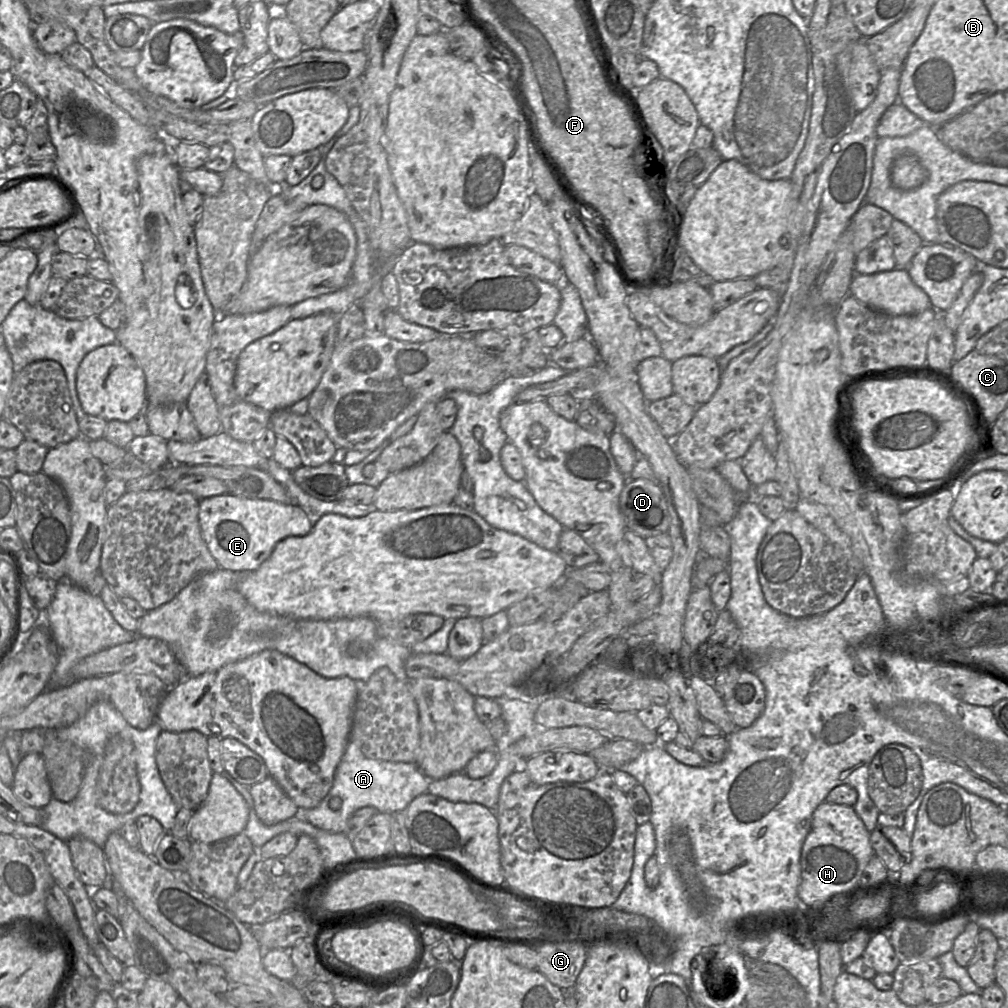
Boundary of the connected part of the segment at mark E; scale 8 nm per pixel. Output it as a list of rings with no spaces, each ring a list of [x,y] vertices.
[[[222,494],[199,499],[202,536],[220,568],[232,571],[256,570],[272,554],[276,544],[288,536],[305,536],[313,528],[298,505],[270,499],[244,498]]]

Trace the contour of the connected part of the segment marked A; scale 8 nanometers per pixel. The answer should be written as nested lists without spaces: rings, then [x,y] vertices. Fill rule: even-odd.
[[[349,740],[336,769],[333,785],[321,802],[311,809],[299,809],[299,815],[325,831],[348,833],[347,821],[356,810],[371,806],[378,812],[405,812],[409,804],[426,793],[430,783],[416,763],[393,762],[366,757],[357,745]]]

